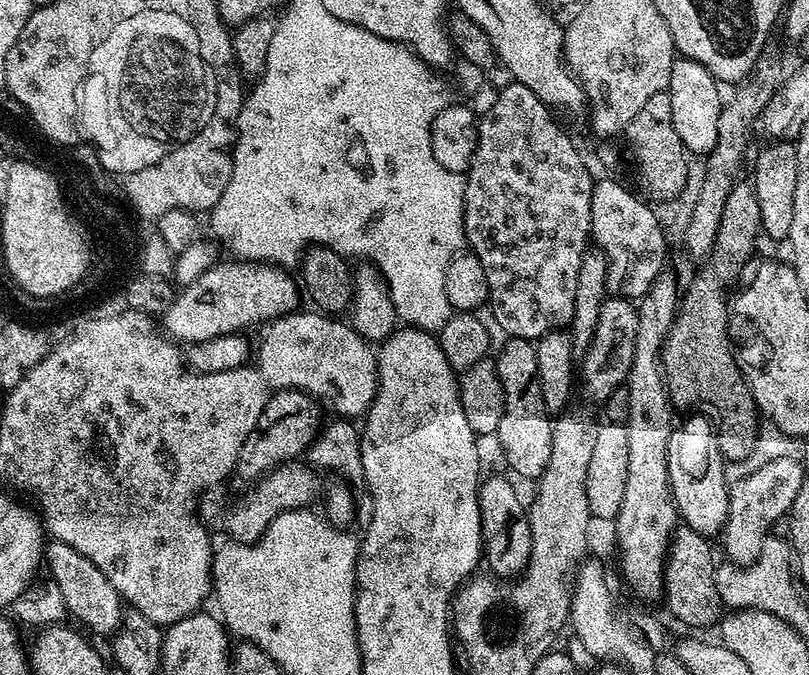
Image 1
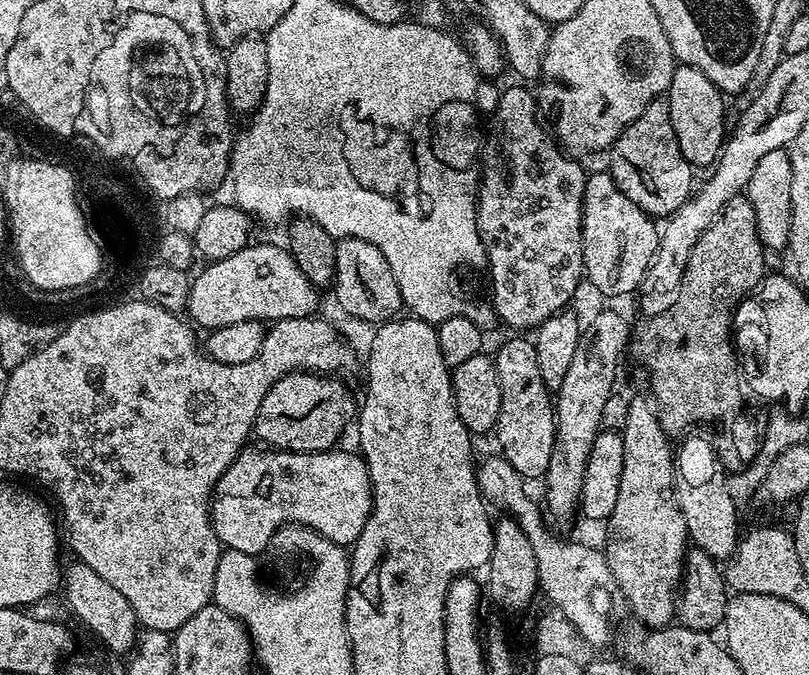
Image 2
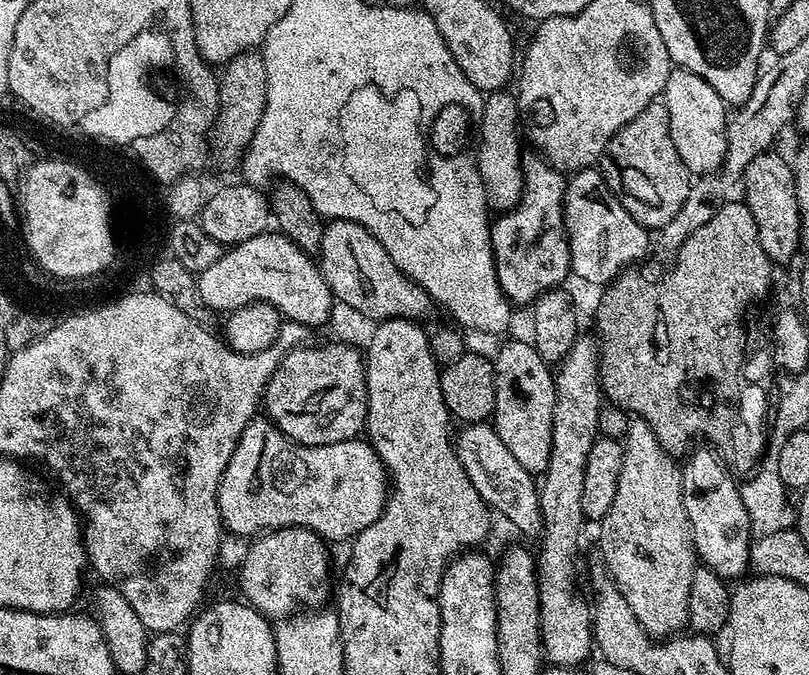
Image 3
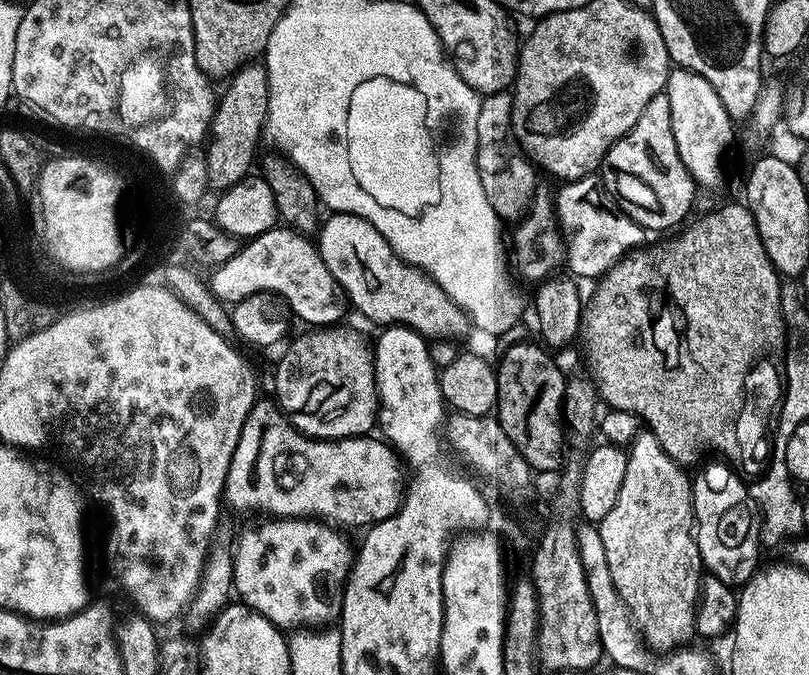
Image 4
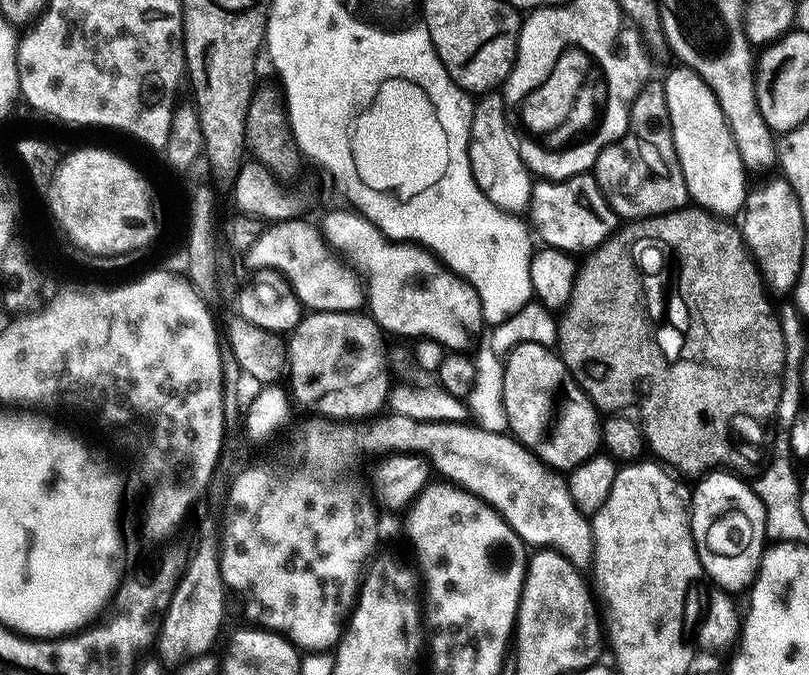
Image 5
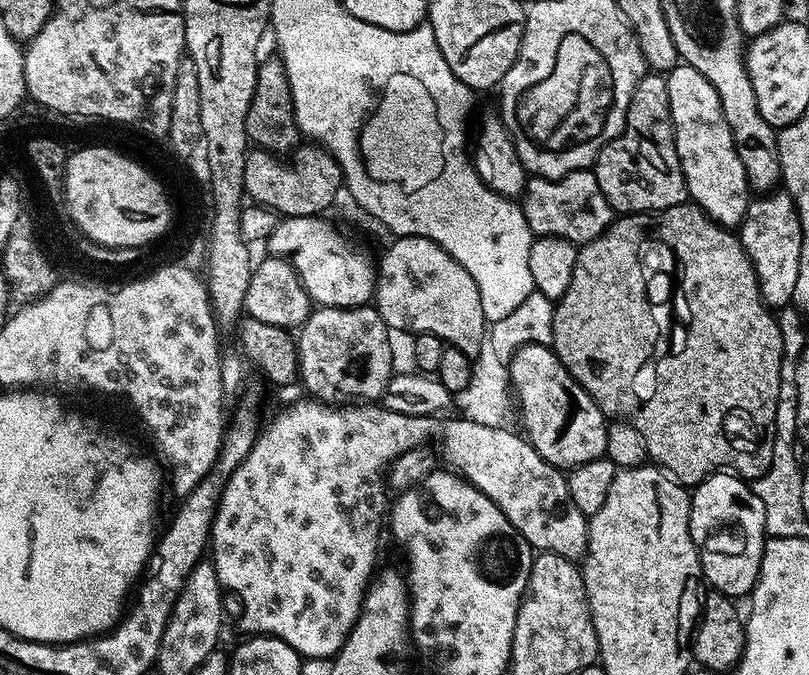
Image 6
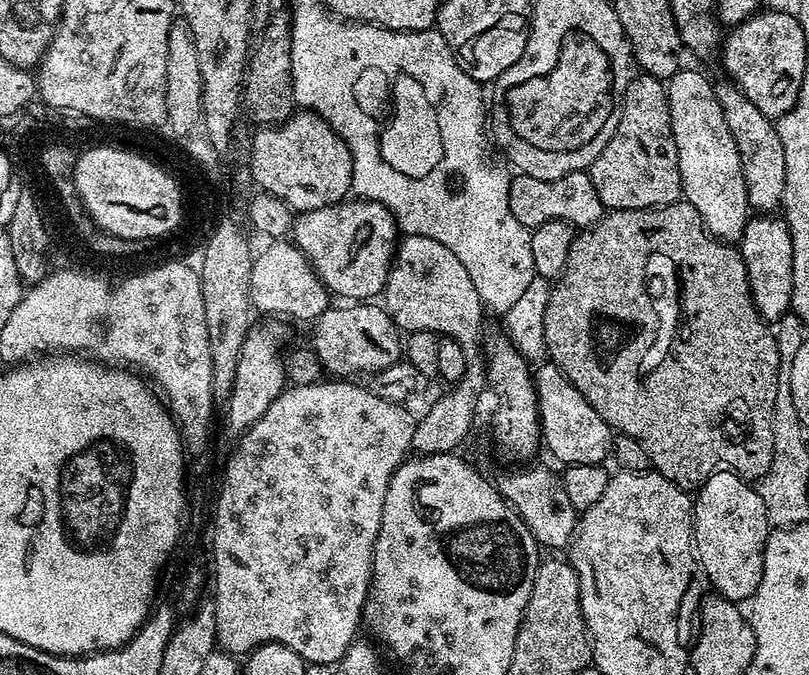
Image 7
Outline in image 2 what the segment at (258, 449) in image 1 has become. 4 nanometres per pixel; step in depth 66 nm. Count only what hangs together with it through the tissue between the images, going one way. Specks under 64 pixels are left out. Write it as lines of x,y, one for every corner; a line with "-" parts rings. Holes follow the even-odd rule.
297,370
287,372
270,390
266,390
266,398
262,398
262,406
256,415
254,436
261,445
282,452
327,452
335,449
348,423
353,423
358,412
358,400
352,397
352,392
343,384
343,379
332,374
306,372

